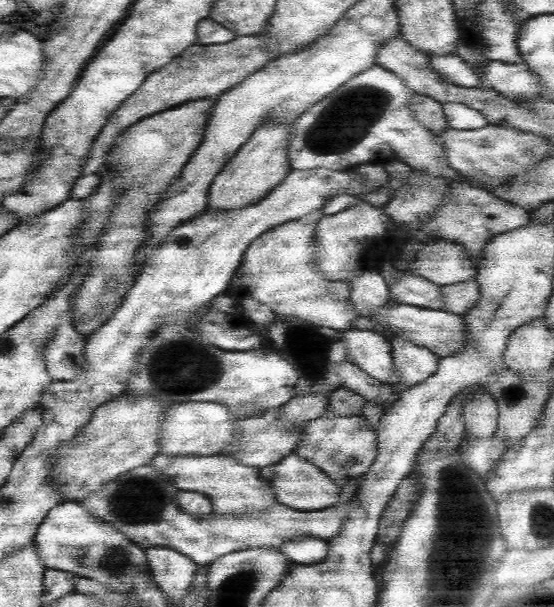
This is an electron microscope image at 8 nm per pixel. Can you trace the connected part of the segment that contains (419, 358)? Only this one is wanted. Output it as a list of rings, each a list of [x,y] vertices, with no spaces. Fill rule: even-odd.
[[[391,338],[393,346],[393,370],[403,378],[401,384],[389,384],[397,394],[425,382],[437,372],[441,356],[433,354],[429,348],[411,344],[405,338]]]

